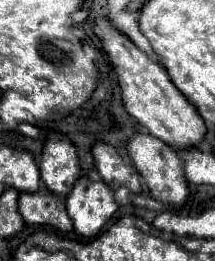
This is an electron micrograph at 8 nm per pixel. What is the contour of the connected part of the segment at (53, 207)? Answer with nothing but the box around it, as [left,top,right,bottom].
[19,189,73,233]

